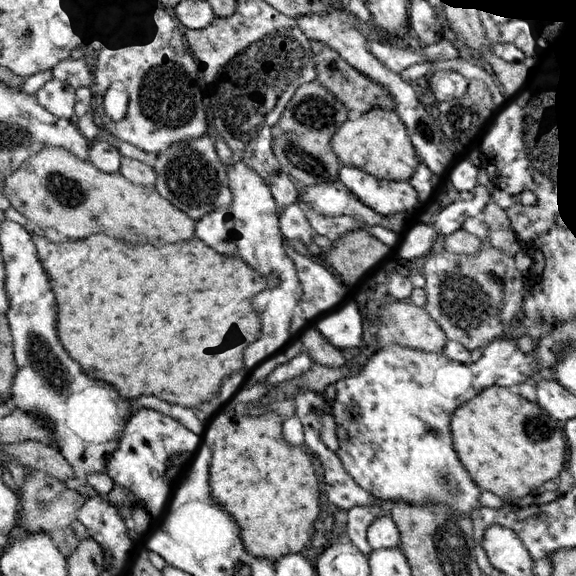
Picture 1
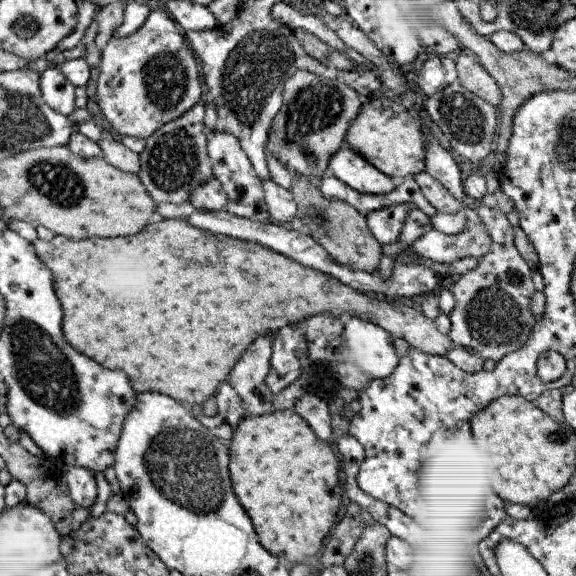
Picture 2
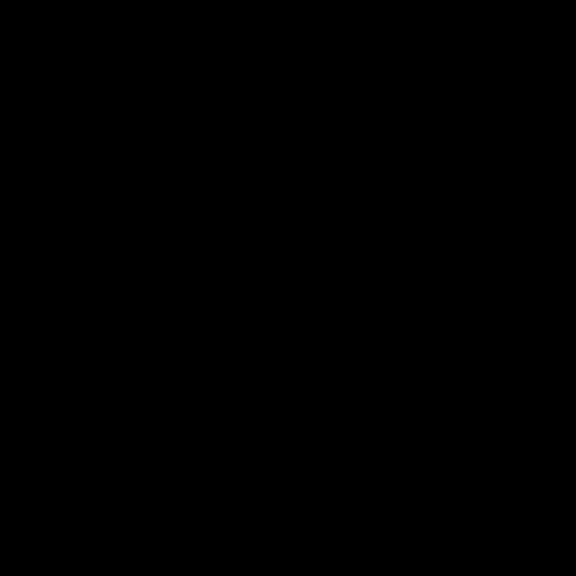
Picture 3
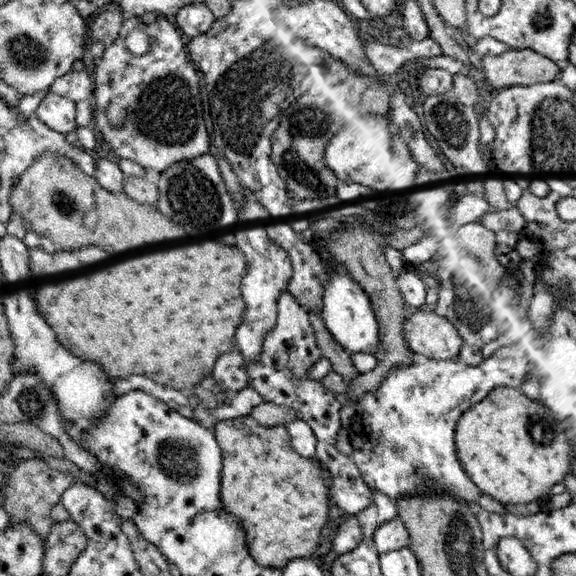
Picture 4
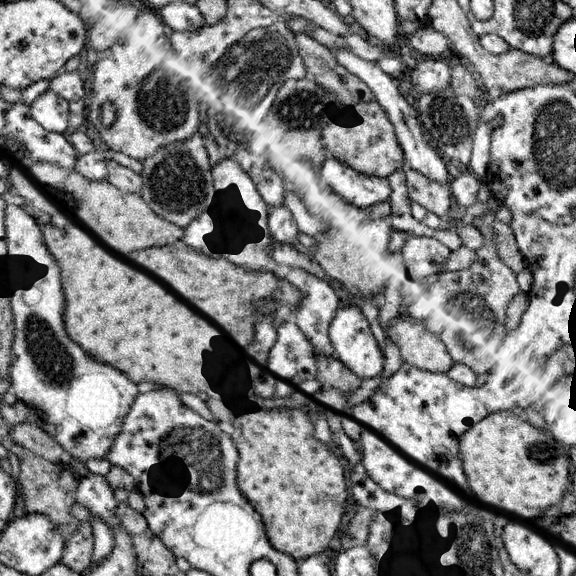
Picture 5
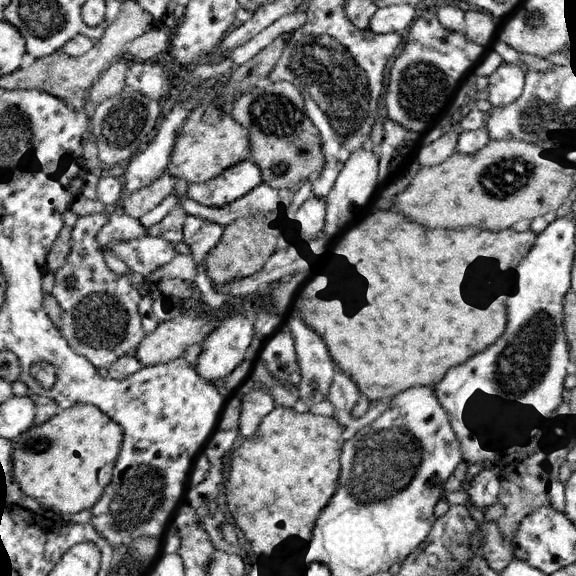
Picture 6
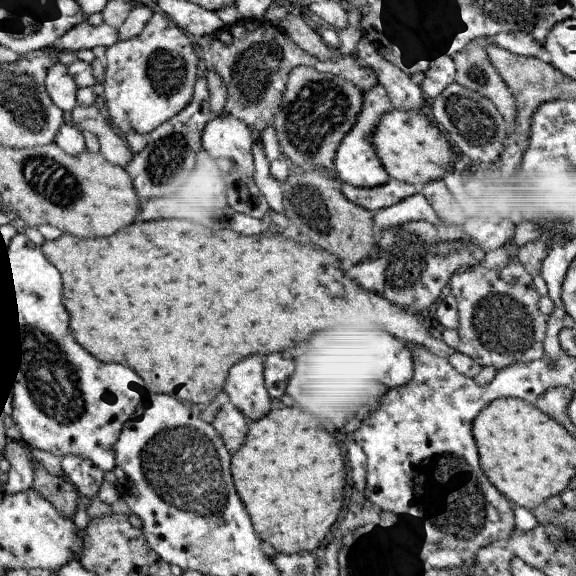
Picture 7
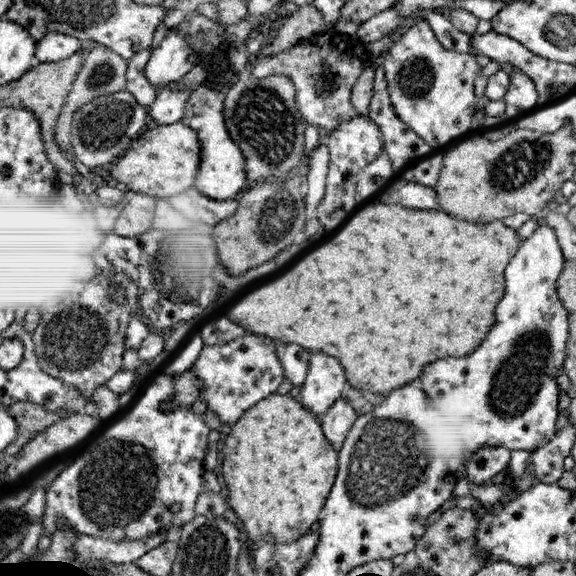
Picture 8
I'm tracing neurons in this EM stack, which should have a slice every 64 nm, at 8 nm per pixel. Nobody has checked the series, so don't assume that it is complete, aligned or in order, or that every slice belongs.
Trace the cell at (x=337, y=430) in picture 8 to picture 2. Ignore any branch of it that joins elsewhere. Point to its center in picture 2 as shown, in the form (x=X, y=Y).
(x=229, y=408)

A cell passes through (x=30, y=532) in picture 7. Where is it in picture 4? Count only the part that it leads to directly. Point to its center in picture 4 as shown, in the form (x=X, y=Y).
(x=19, y=550)

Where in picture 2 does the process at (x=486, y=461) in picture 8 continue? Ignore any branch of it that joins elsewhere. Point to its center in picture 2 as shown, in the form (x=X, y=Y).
(x=82, y=483)

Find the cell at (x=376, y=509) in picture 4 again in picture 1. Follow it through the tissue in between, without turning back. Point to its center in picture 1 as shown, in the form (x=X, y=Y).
(x=359, y=519)

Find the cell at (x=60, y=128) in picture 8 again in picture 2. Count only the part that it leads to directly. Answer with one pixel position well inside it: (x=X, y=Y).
(x=471, y=76)

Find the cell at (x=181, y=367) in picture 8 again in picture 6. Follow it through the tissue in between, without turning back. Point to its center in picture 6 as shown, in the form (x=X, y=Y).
(x=221, y=352)

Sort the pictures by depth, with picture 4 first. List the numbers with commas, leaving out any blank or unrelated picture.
4, 1, 5, 6, 2, 7, 8

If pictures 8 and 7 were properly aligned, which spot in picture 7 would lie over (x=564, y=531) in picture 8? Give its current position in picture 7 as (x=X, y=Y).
(x=8, y=535)

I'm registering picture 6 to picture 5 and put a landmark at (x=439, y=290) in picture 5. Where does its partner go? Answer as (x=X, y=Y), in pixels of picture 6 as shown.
(x=135, y=290)

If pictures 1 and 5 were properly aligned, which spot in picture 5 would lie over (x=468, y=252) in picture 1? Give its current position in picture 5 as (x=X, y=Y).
(x=470, y=269)

